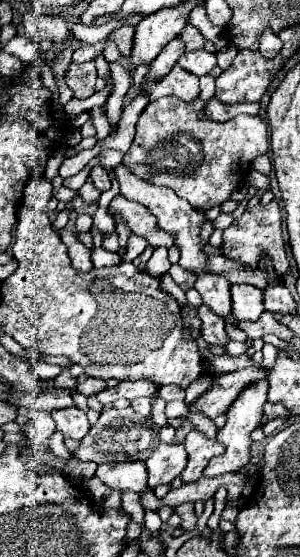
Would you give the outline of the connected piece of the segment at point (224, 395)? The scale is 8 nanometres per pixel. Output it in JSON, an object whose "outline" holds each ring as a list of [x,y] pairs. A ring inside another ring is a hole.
{"outline":[[[249,366],[231,374],[221,374],[213,378],[213,386],[209,392],[205,392],[193,406],[191,410],[203,412],[209,418],[215,418],[219,414],[225,414],[229,406],[237,400],[237,396],[249,386],[249,382],[257,378],[267,378],[265,368],[261,366]]]}

